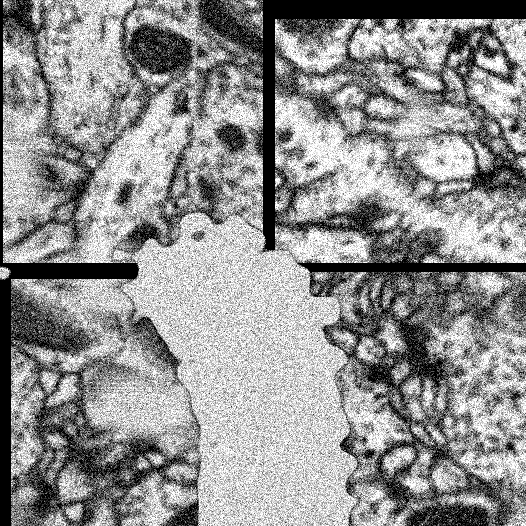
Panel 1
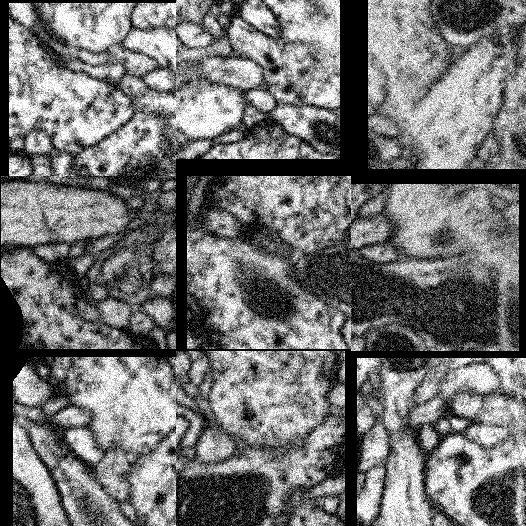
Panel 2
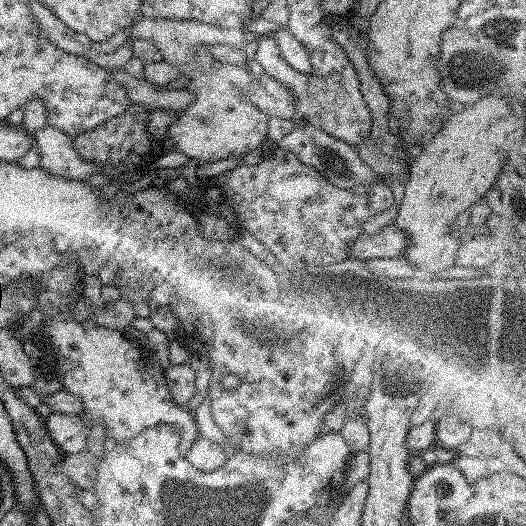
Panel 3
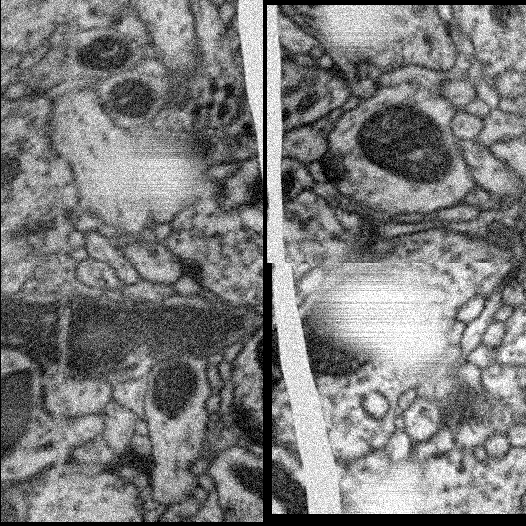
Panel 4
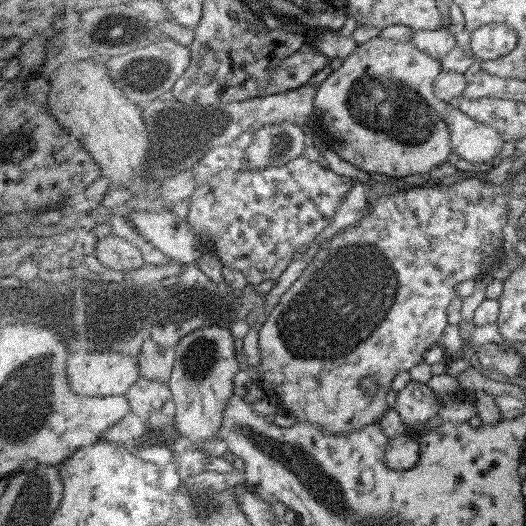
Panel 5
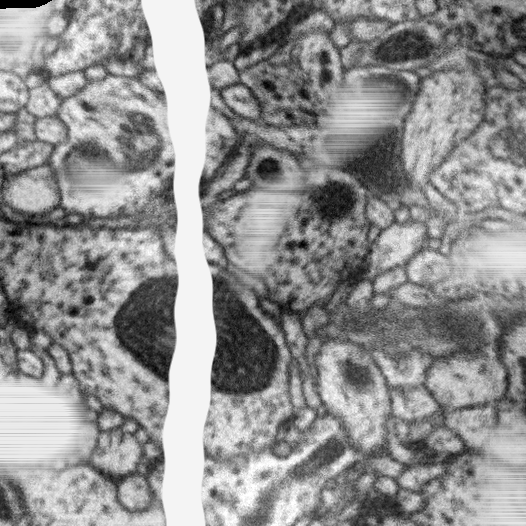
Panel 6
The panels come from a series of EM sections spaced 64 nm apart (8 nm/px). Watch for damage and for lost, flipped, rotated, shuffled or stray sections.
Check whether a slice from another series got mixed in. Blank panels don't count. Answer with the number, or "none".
none

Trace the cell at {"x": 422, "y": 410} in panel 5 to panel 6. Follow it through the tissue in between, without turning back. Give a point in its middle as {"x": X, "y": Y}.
{"x": 118, "y": 454}

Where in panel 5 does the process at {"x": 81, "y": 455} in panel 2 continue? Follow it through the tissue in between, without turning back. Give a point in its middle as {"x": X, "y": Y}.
{"x": 363, "y": 523}

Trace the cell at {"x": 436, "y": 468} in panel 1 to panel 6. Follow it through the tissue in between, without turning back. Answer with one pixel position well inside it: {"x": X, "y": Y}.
{"x": 133, "y": 492}

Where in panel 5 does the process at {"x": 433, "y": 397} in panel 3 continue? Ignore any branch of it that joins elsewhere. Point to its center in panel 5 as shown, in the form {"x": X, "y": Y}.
{"x": 155, "y": 365}

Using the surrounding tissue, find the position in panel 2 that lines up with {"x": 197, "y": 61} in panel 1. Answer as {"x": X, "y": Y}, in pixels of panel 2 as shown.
{"x": 508, "y": 19}

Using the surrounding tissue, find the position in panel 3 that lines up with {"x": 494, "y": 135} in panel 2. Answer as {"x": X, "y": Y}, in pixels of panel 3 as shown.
{"x": 493, "y": 195}

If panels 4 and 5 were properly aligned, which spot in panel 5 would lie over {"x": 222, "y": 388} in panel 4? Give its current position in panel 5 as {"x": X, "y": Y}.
{"x": 246, "y": 363}

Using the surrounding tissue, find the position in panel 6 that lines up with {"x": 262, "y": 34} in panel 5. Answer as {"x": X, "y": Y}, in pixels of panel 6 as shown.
{"x": 276, "y": 62}

